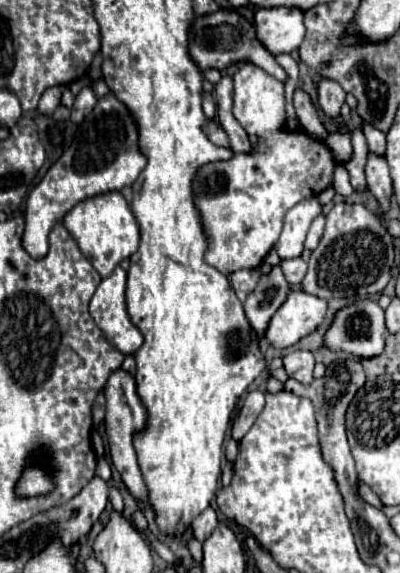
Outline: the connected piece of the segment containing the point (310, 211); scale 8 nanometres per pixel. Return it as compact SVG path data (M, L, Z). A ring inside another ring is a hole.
M317 197L303 199L297 203L285 217L285 225L281 231L281 237L275 245L275 251L281 259L291 259L291 257L301 257L303 253L303 241L309 231L311 221L321 213L321 205Z

